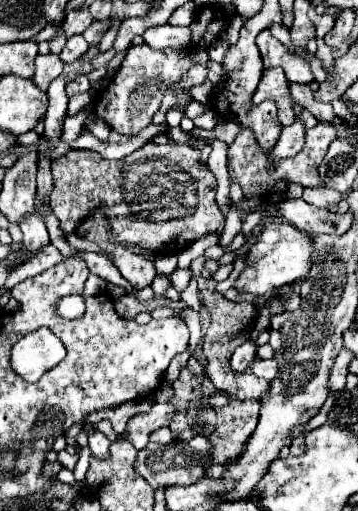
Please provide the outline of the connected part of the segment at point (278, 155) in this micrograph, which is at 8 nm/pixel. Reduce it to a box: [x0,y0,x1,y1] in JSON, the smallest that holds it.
[269,103,305,161]

